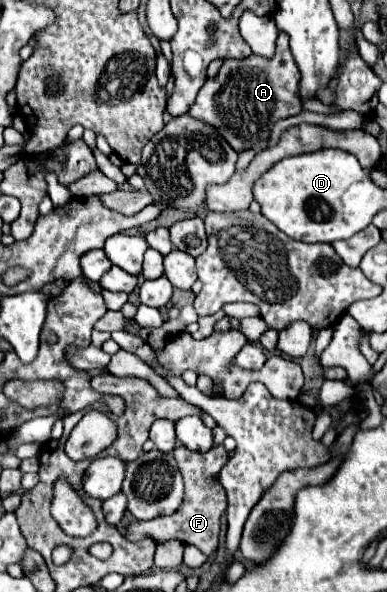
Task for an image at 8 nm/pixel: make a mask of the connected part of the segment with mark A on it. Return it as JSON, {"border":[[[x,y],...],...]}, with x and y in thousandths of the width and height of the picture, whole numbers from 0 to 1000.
{"border":[[[721,56],[705,100],[669,100],[664,93],[643,100],[581,100],[566,127],[535,133],[519,147],[494,177],[494,194],[545,208],[607,255],[628,255],[654,248],[664,235],[695,235],[711,204],[778,191],[773,133],[778,127],[747,86],[747,69],[726,69]]]}

